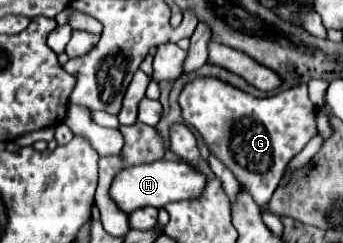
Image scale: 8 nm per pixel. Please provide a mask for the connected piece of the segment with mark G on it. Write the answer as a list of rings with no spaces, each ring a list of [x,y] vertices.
[[[198,77],[178,97],[184,121],[200,131],[216,157],[250,189],[262,207],[270,201],[288,163],[316,135],[316,107],[308,99],[306,85],[298,83],[272,97],[252,97],[220,79]]]

